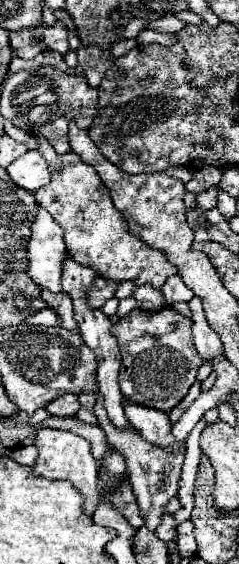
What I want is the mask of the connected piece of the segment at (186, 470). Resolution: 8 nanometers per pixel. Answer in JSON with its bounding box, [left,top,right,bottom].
[173,419,205,529]

